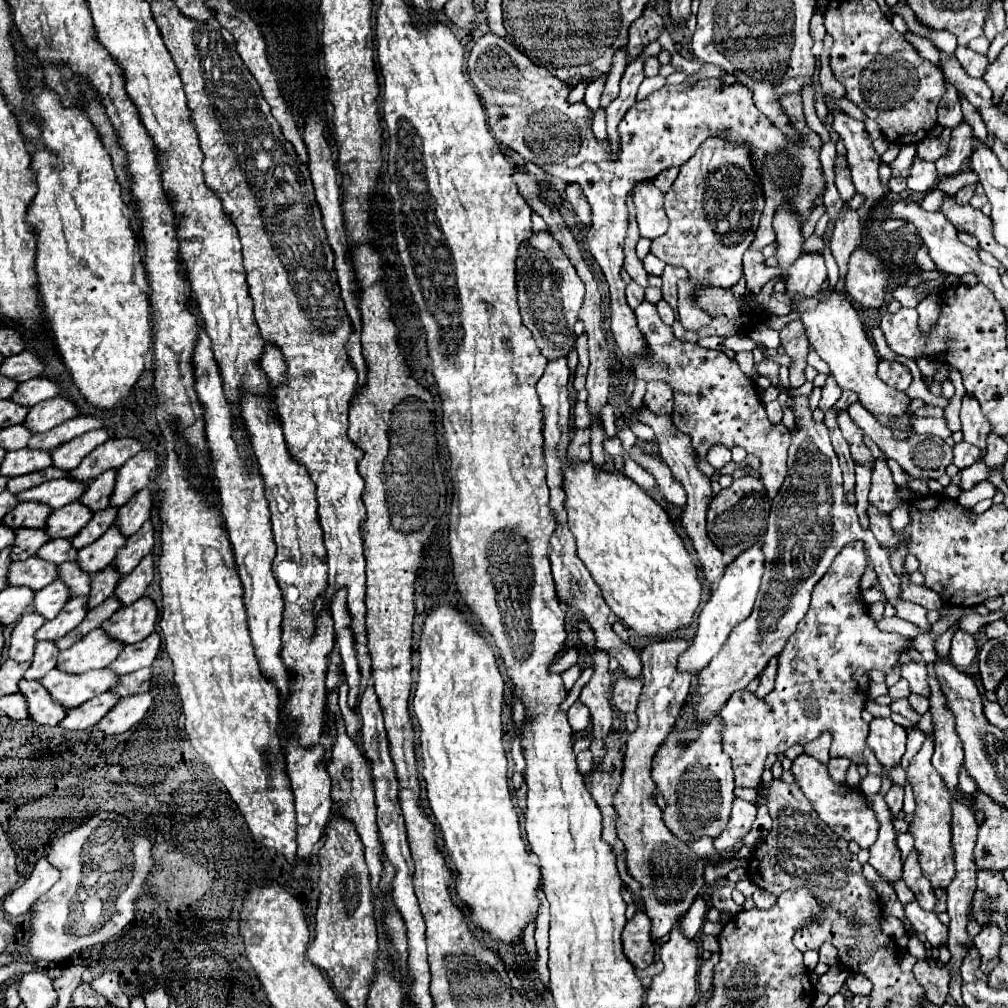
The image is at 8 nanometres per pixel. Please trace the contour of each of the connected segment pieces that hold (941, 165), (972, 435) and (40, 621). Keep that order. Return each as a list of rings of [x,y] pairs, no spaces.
[[[962,119],[960,125],[952,129],[948,153],[936,161],[940,177],[952,177],[966,165],[966,161],[972,155],[972,137],[974,137],[974,131],[966,123],[966,119]]]
[[[964,397],[962,401],[962,411],[960,411],[960,419],[962,419],[962,433],[964,433],[964,441],[970,445],[980,447],[982,455],[980,461],[984,461],[984,451],[986,451],[986,437],[992,431],[988,425],[988,419],[982,415],[980,405],[976,399],[972,397]]]
[[[26,613],[16,623],[14,633],[10,635],[10,647],[8,647],[8,659],[12,661],[30,661],[34,655],[34,633],[44,625],[44,617],[38,613]]]

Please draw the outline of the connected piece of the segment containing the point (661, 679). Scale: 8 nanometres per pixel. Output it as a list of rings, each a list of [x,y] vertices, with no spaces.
[[[684,639],[672,641],[652,641],[640,651],[640,659],[644,665],[642,671],[642,695],[636,709],[638,727],[626,741],[626,755],[624,755],[624,769],[622,781],[618,785],[618,793],[614,795],[614,809],[618,813],[618,837],[626,847],[626,871],[632,879],[642,885],[642,907],[652,921],[650,937],[658,941],[660,937],[668,935],[682,915],[690,909],[694,899],[700,895],[704,887],[704,869],[708,861],[704,857],[696,857],[692,849],[682,843],[678,837],[670,833],[670,829],[662,821],[662,811],[654,801],[656,783],[652,781],[652,761],[660,745],[664,745],[670,729],[674,727],[676,719],[680,717],[684,699],[690,693],[692,673],[680,673],[676,669],[680,653],[688,647]]]

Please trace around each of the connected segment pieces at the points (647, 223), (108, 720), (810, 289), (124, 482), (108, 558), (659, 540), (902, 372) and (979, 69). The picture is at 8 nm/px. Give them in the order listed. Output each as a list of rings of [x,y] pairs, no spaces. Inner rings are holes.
[[[642,183],[634,191],[632,201],[638,211],[640,235],[648,239],[664,235],[668,229],[668,217],[664,213],[664,193],[654,187],[654,183]]]
[[[150,693],[144,695],[134,695],[134,697],[126,697],[120,699],[108,715],[102,717],[102,721],[96,725],[102,733],[106,735],[120,735],[124,731],[128,731],[132,725],[140,723],[146,715],[146,711],[152,705],[152,697]]]
[[[818,253],[802,255],[790,269],[788,269],[788,281],[786,283],[786,295],[790,303],[796,301],[796,297],[814,297],[820,293],[820,285],[826,281],[826,265],[824,257]]]
[[[140,451],[128,463],[124,463],[118,469],[116,485],[114,485],[114,491],[110,497],[110,507],[120,509],[122,505],[128,503],[128,499],[134,493],[148,487],[150,477],[156,473],[156,469],[158,469],[156,453],[152,453],[152,451]]]
[[[112,525],[100,539],[96,539],[92,545],[86,545],[84,549],[78,551],[76,563],[80,565],[80,569],[84,569],[90,575],[98,573],[112,563],[120,545],[124,543],[126,543],[124,535],[120,535],[116,525]]]
[[[568,461],[564,469],[564,491],[568,525],[578,541],[578,557],[598,583],[606,605],[618,621],[634,629],[640,637],[666,637],[680,629],[688,629],[702,601],[702,583],[698,565],[686,551],[668,513],[626,475],[608,471],[596,473],[592,463]]]
[[[882,359],[880,365],[878,365],[878,377],[884,383],[888,383],[888,385],[900,389],[900,391],[906,391],[910,381],[912,381],[910,371],[902,363],[898,363],[898,361],[886,361],[886,359]]]
[[[958,47],[954,57],[960,61],[960,65],[964,67],[964,71],[968,73],[968,77],[974,77],[974,79],[980,79],[988,67],[988,59],[984,55],[978,55],[974,53],[972,49],[968,47]]]

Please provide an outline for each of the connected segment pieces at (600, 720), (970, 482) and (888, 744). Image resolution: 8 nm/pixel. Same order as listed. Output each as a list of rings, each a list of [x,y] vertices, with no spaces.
[[[586,621],[578,623],[578,637],[582,641],[582,649],[592,657],[594,663],[594,675],[590,683],[582,689],[580,701],[590,709],[590,721],[592,721],[592,753],[594,761],[600,761],[604,757],[604,739],[608,737],[612,729],[612,707],[610,707],[610,685],[612,675],[608,671],[608,653],[596,647],[596,637],[592,627]]]
[[[976,463],[976,465],[960,471],[960,475],[962,475],[962,479],[960,479],[960,489],[962,491],[966,491],[966,489],[974,487],[976,483],[980,483],[980,481],[984,481],[984,479],[990,477],[988,475],[988,467],[984,463]]]
[[[876,717],[870,723],[870,733],[866,739],[868,747],[874,751],[876,759],[882,765],[882,787],[880,795],[886,795],[888,789],[892,787],[888,773],[900,763],[906,747],[906,729],[892,719],[882,719]]]

